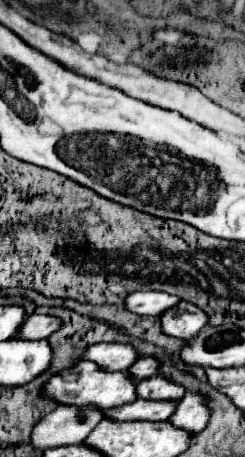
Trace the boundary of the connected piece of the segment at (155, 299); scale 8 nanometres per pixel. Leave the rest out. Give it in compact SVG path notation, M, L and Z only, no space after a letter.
M131 292L123 306L125 310L137 314L137 316L159 316L167 308L175 306L179 302L177 296L165 294L165 292Z

